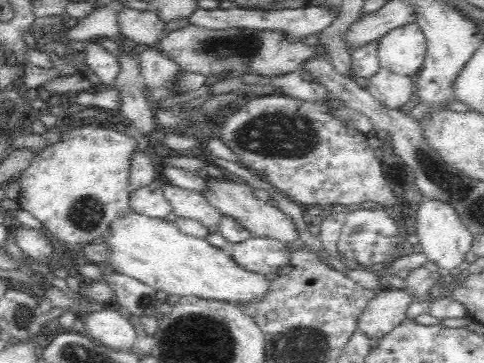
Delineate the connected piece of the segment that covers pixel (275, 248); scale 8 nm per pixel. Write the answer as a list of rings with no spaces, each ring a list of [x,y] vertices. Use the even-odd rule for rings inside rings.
[[[247,238],[233,243],[230,257],[234,263],[247,272],[264,276],[274,273],[290,264],[291,250],[276,240],[268,238]]]

